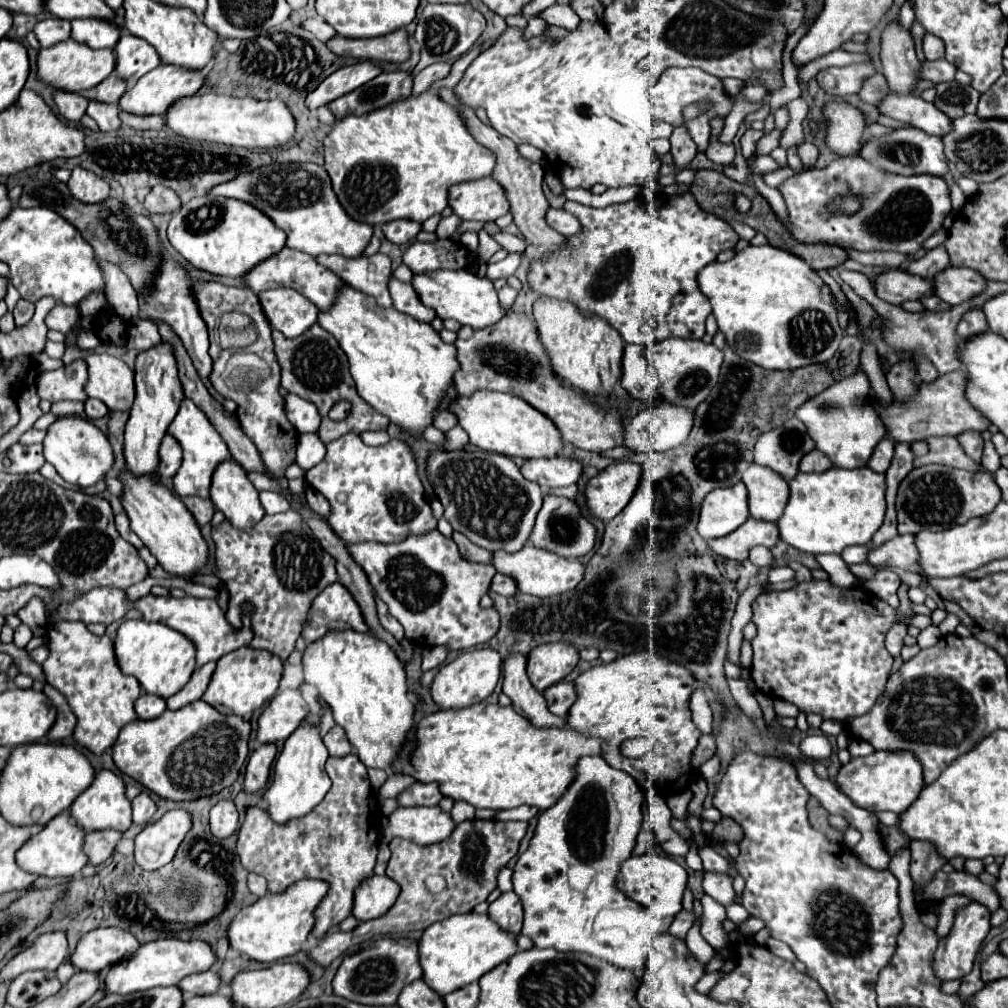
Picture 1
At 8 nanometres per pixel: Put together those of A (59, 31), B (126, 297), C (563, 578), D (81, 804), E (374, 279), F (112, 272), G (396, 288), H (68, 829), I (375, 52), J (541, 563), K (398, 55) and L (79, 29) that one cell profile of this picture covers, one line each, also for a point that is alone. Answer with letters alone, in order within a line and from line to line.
A
B F
C J
D
E
G
H
I K
L

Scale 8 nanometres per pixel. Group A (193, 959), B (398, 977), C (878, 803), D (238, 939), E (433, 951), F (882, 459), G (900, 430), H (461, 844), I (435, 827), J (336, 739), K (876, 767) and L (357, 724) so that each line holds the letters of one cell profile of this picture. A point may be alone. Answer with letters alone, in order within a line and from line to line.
A
B
C K
D
E
F
G
H
I
J
L

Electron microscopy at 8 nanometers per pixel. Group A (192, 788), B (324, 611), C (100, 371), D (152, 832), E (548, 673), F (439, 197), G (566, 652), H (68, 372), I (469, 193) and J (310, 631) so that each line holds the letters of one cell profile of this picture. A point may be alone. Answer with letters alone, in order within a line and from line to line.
A
B J
C
D
E G
F
H
I

